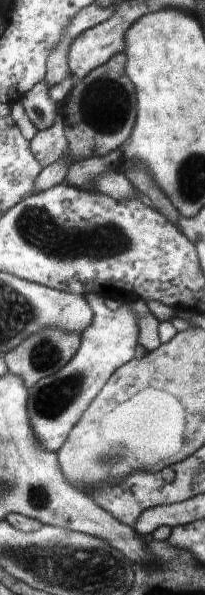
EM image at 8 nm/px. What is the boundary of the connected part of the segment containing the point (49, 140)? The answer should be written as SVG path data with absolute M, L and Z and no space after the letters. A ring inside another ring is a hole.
M57 104L57 106L57 121L49 128L37 131L30 140L31 150L43 167L63 159L68 152L68 140L64 133L62 116L59 115L61 104Z

